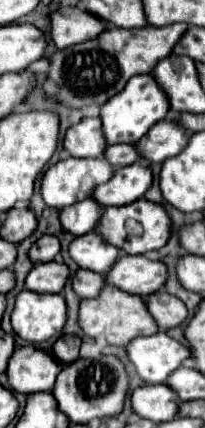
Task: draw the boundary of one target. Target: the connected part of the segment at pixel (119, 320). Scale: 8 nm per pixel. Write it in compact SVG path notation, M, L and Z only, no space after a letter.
M105 286L99 292L99 296L95 296L95 298L81 300L77 322L85 336L89 336L89 338L103 336L109 344L115 344L115 346L127 346L129 340L133 340L137 336L151 336L159 330L153 316L149 314L145 302L141 300L141 296L133 296L133 294L121 292L111 286Z

